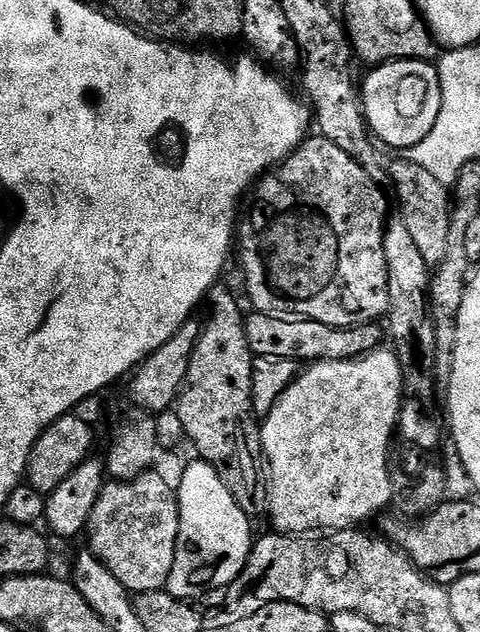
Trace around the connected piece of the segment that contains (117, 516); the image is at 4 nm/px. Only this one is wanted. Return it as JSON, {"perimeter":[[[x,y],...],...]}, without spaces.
{"perimeter":[[[148,472],[137,476],[132,482],[108,481],[104,485],[101,496],[97,496],[97,504],[93,504],[93,512],[89,516],[89,524],[85,531],[85,539],[90,553],[96,554],[121,580],[121,584],[132,595],[154,594],[162,591],[173,572],[173,560],[177,556],[177,532],[179,531],[179,496],[174,485],[171,486],[156,472]]]}

